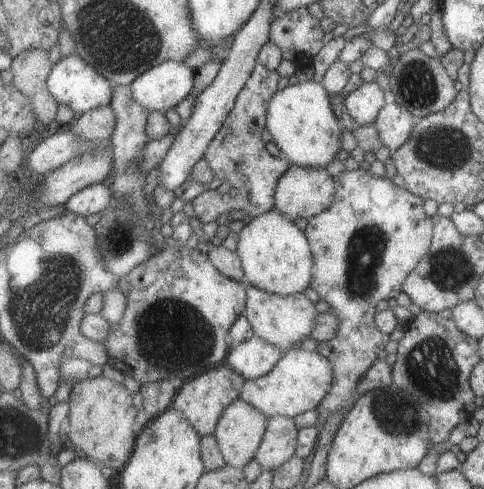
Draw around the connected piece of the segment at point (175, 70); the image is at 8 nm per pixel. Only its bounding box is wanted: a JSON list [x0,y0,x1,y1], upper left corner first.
[131,60,197,113]

